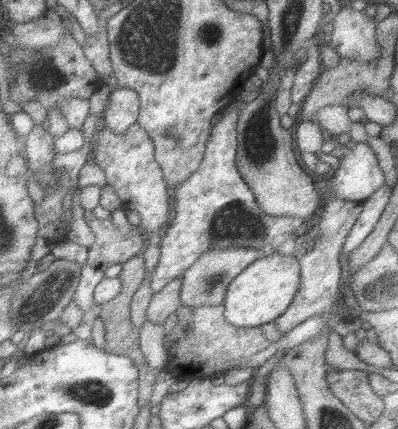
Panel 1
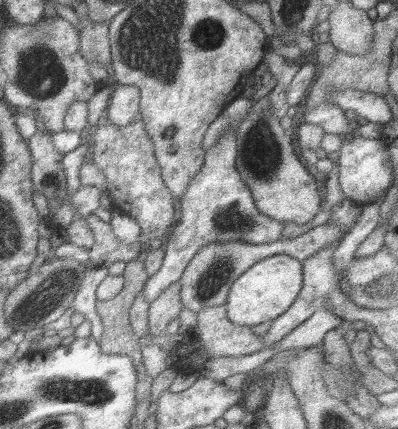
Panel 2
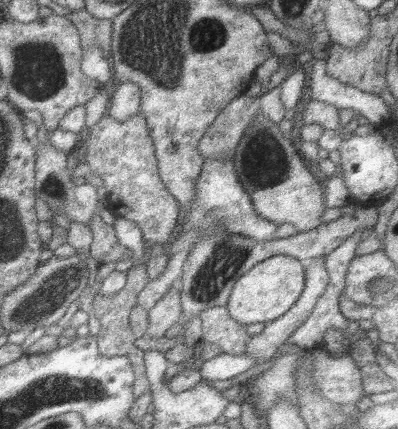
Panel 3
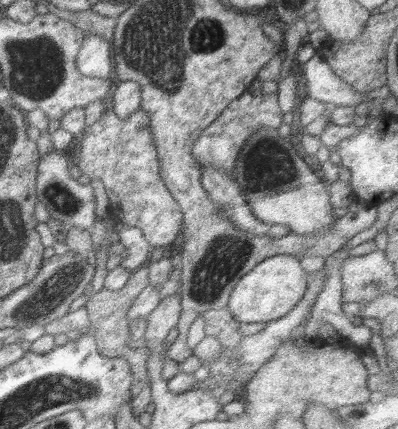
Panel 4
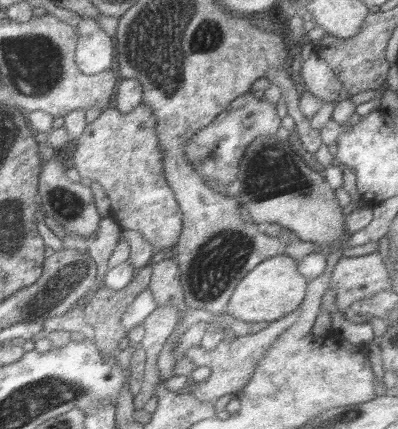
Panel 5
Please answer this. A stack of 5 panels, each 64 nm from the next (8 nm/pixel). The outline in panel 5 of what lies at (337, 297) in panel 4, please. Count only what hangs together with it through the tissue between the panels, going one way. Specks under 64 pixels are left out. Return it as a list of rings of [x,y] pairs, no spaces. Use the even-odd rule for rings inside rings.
[[[329,290],[323,298],[323,310],[329,310],[333,314],[333,330],[337,334],[343,334],[347,338],[347,342],[359,346],[359,344],[369,344],[375,336],[373,336],[373,326],[369,322],[365,324],[357,324],[355,318],[341,318],[337,314],[337,308],[335,308],[335,290]]]

